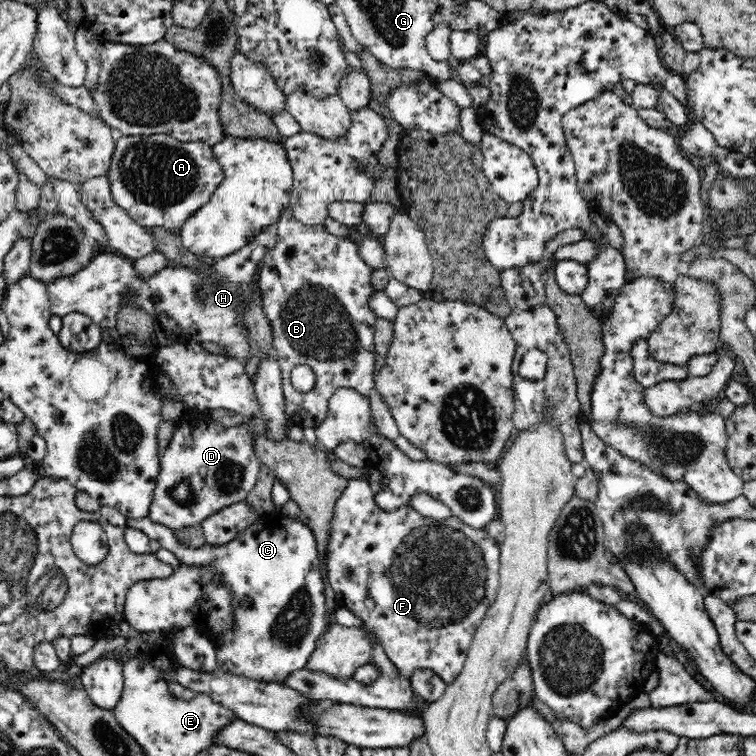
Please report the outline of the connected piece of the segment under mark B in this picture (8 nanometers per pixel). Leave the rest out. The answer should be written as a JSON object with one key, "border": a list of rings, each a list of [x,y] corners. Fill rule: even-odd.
{"border":[[[290,207],[285,208],[276,223],[277,241],[262,260],[256,282],[260,292],[262,311],[270,321],[274,338],[274,350],[283,378],[283,395],[286,405],[286,419],[292,426],[316,429],[327,418],[329,400],[332,395],[343,388],[351,388],[360,395],[366,395],[373,411],[373,426],[378,435],[390,439],[410,459],[421,461],[427,458],[426,453],[416,448],[398,430],[393,415],[380,393],[376,393],[374,374],[376,352],[374,347],[374,325],[377,324],[377,315],[369,308],[370,297],[375,294],[373,286],[373,272],[359,255],[358,245],[353,236],[338,237],[326,231],[322,224],[310,226],[302,224],[294,218]],[[297,364],[310,366],[316,375],[314,387],[308,392],[300,392],[290,381],[290,372]]]}

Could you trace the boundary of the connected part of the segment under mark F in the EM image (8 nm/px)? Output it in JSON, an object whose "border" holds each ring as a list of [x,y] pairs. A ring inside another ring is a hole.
{"border":[[[365,478],[349,479],[345,491],[336,501],[334,514],[331,518],[330,536],[327,544],[328,554],[326,554],[327,576],[330,586],[335,592],[337,606],[348,609],[352,614],[358,615],[358,618],[362,619],[364,626],[368,630],[372,630],[375,639],[383,646],[387,659],[404,678],[410,679],[414,670],[418,670],[418,668],[427,668],[440,676],[448,685],[452,684],[461,673],[476,629],[482,622],[488,607],[497,597],[501,560],[499,545],[490,537],[487,529],[475,529],[454,516],[448,520],[434,520],[422,516],[411,506],[400,506],[394,512],[386,512],[375,503],[374,492],[369,481]]]}

